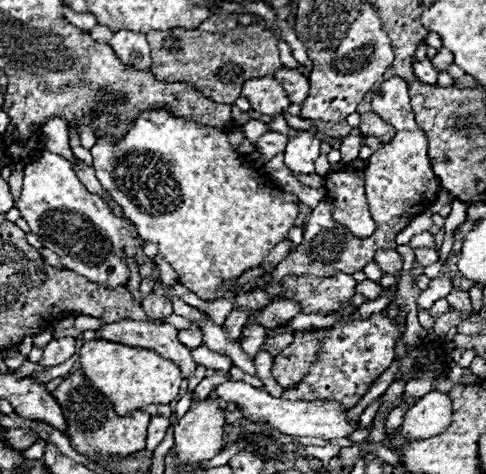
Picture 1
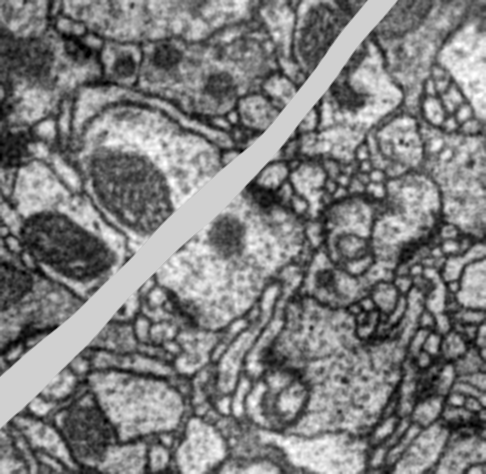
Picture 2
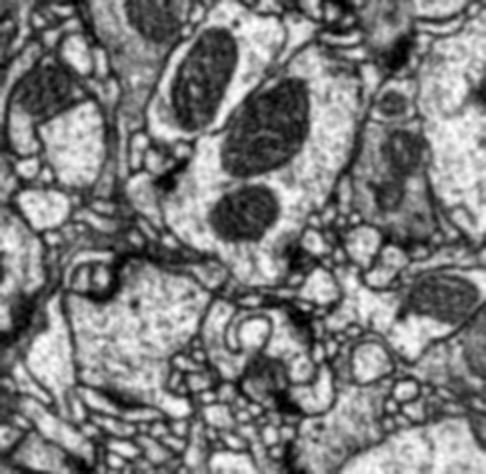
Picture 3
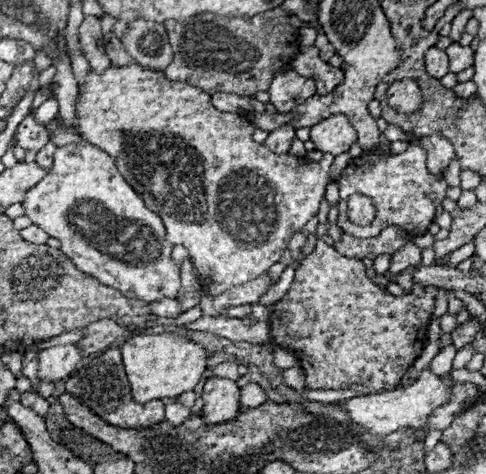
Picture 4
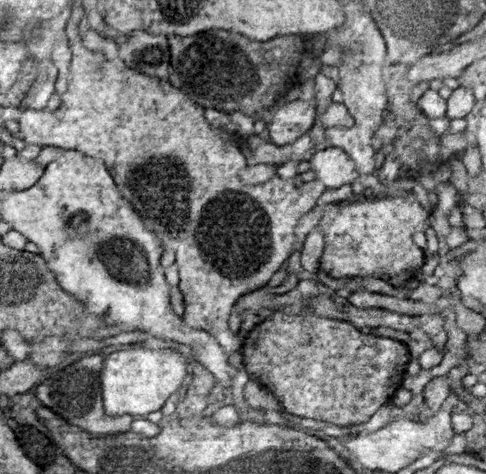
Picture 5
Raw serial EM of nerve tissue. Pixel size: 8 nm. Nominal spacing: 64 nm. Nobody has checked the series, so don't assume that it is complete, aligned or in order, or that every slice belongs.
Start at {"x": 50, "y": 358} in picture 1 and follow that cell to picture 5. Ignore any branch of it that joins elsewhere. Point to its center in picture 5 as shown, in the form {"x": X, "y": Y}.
{"x": 14, "y": 380}

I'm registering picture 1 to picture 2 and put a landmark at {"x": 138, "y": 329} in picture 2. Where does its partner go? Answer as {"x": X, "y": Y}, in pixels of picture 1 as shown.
{"x": 135, "y": 301}

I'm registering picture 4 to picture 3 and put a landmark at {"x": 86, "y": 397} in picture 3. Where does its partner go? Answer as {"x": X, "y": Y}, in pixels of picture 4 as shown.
{"x": 412, "y": 383}

